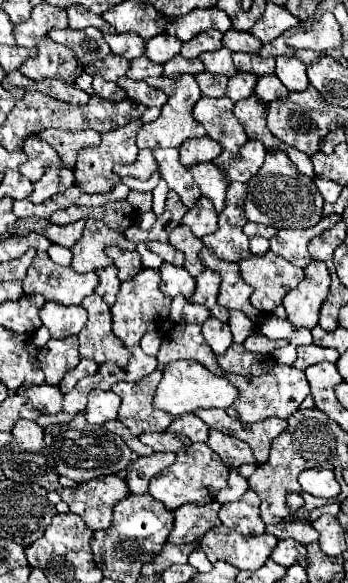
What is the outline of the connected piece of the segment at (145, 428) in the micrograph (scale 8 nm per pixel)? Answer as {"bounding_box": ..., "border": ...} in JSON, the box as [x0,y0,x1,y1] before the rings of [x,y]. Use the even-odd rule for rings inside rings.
{"bounding_box":[112,370,172,436],"border":[[[154,370],[140,382],[118,382],[112,386],[112,392],[122,398],[118,420],[134,436],[140,436],[142,432],[164,432],[172,422],[170,414],[152,408],[152,398],[160,380],[162,372]]]}

